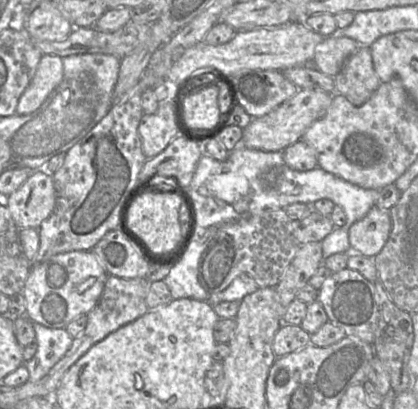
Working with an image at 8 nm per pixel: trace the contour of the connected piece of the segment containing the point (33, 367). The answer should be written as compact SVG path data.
M32 322L35 331L37 351L33 358L23 364L29 373L30 382L46 376L71 348L73 339L66 329L52 329Z

